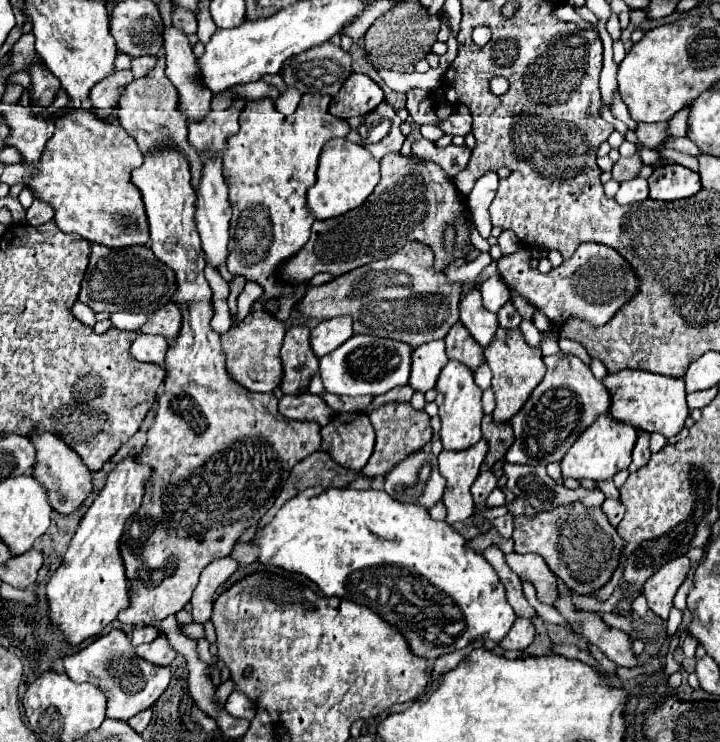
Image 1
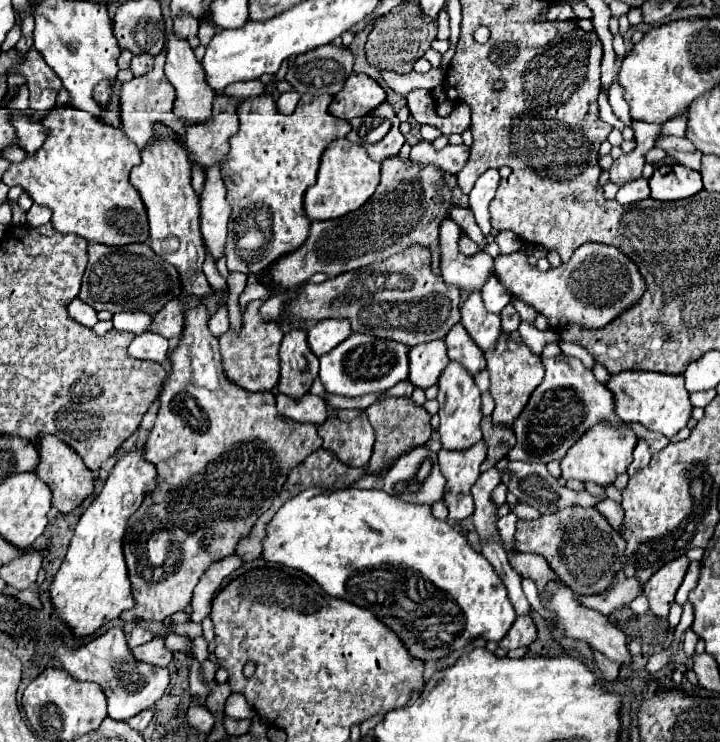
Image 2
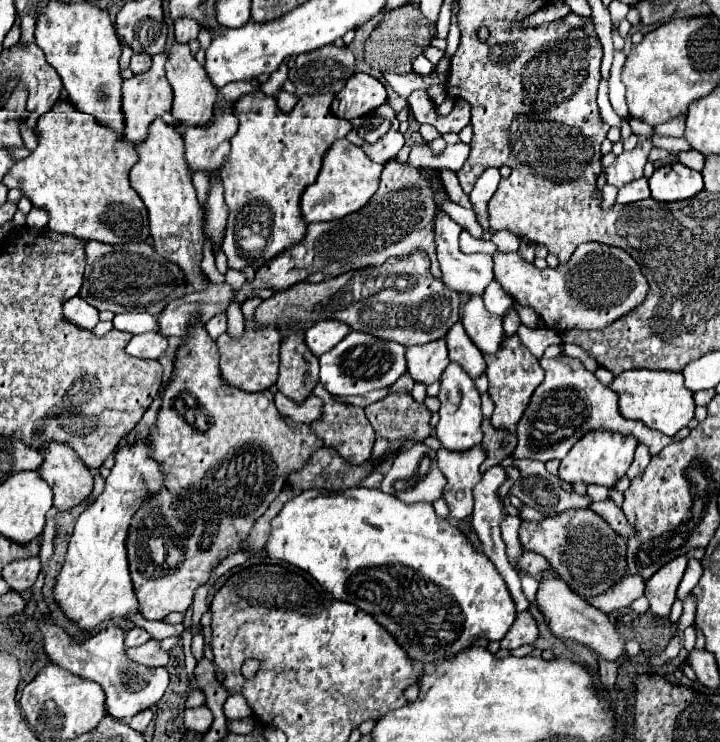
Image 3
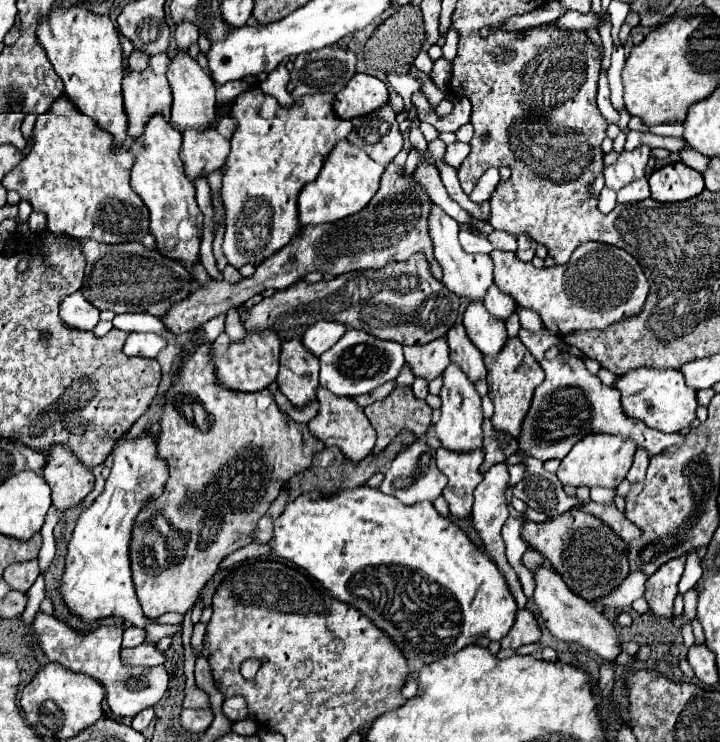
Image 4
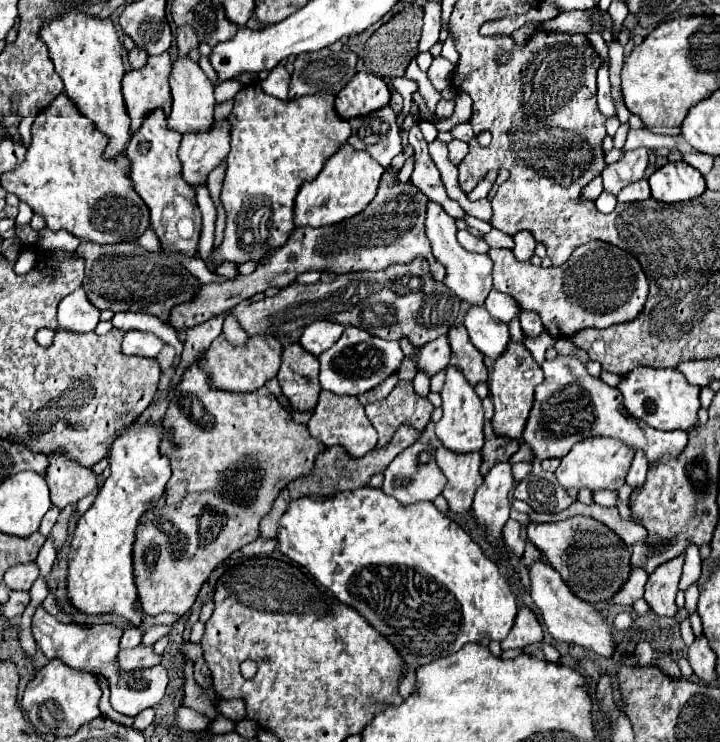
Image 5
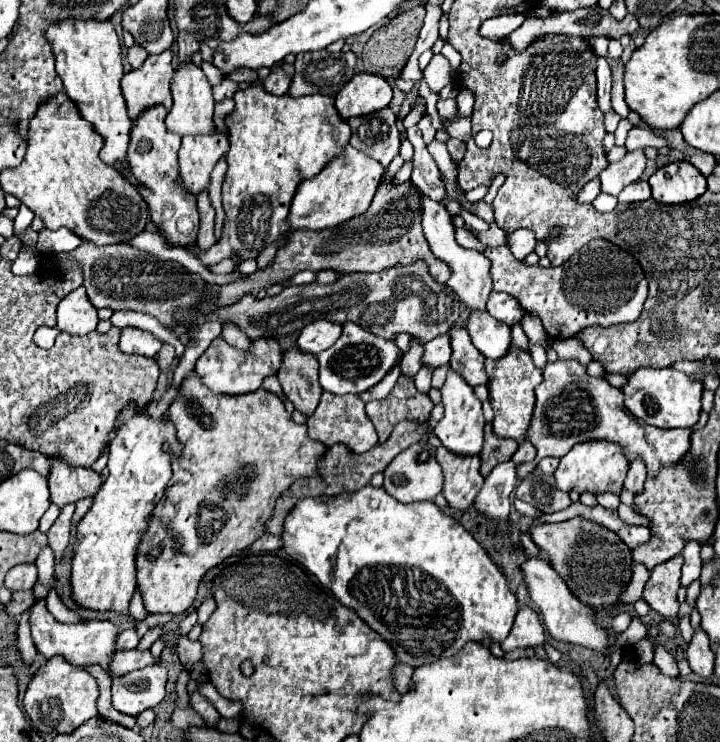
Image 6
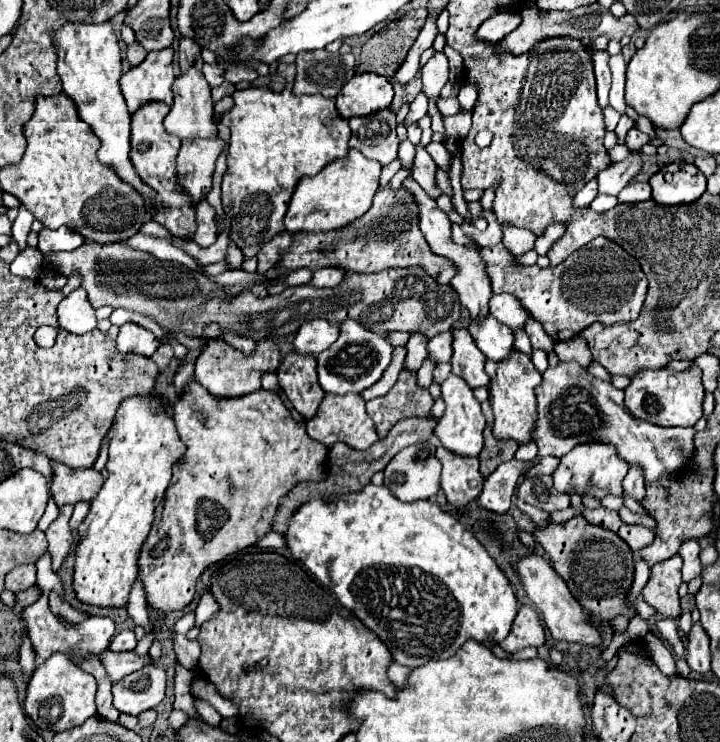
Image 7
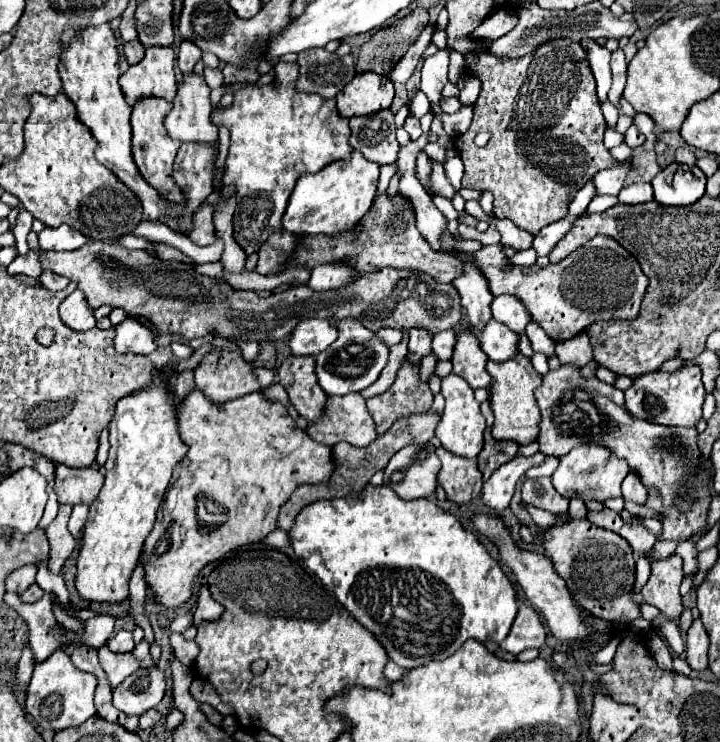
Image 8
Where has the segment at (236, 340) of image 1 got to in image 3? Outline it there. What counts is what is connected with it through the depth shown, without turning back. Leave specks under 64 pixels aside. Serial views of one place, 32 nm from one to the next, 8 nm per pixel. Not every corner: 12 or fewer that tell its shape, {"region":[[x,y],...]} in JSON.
{"region":[[246,300],[244,334],[218,342],[222,378],[246,392],[276,384],[280,332],[254,322]]}

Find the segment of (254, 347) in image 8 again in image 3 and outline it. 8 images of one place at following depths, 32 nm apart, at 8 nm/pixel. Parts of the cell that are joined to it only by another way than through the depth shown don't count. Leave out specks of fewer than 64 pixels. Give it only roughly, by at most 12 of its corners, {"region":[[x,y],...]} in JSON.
{"region":[[230,304],[228,334],[240,336],[244,316],[240,304]]}

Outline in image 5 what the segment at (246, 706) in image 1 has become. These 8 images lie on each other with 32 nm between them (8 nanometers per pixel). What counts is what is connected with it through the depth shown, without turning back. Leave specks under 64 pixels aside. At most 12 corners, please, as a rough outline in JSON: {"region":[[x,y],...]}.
{"region":[[240,698],[220,700],[218,710],[238,722],[246,716]]}

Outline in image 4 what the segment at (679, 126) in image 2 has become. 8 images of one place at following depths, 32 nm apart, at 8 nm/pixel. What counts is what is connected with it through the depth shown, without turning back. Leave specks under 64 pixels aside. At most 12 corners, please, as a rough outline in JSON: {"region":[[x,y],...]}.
{"region":[[682,123],[652,126],[652,133],[682,137]]}

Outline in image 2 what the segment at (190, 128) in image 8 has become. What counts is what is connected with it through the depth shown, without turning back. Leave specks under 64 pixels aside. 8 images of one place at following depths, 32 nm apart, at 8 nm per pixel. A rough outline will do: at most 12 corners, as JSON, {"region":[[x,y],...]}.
{"region":[[166,34],[166,78],[186,124],[212,114],[212,88],[186,38]]}

